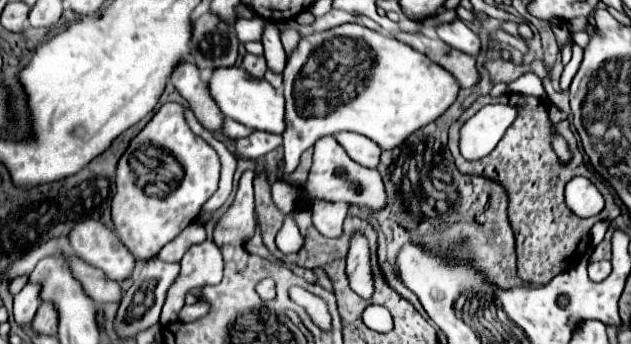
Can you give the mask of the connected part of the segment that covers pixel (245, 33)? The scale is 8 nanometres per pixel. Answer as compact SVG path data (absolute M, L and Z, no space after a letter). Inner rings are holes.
M252 17L252 19L238 19L236 21L236 33L238 33L238 39L244 43L244 41L256 41L262 37L262 31L266 27L266 21L260 19L260 17Z

